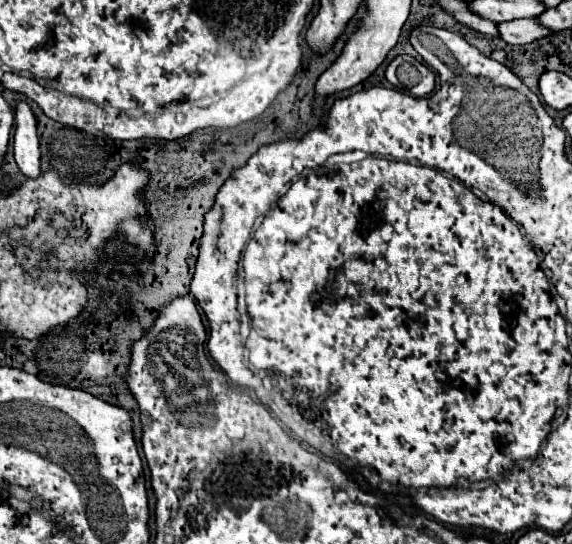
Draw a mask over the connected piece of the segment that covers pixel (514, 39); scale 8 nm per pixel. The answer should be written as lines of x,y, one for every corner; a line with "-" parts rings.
536,18
530,20
510,20
498,24
500,38
508,44
530,44
534,40
542,40
550,34
554,34
550,28
538,24

